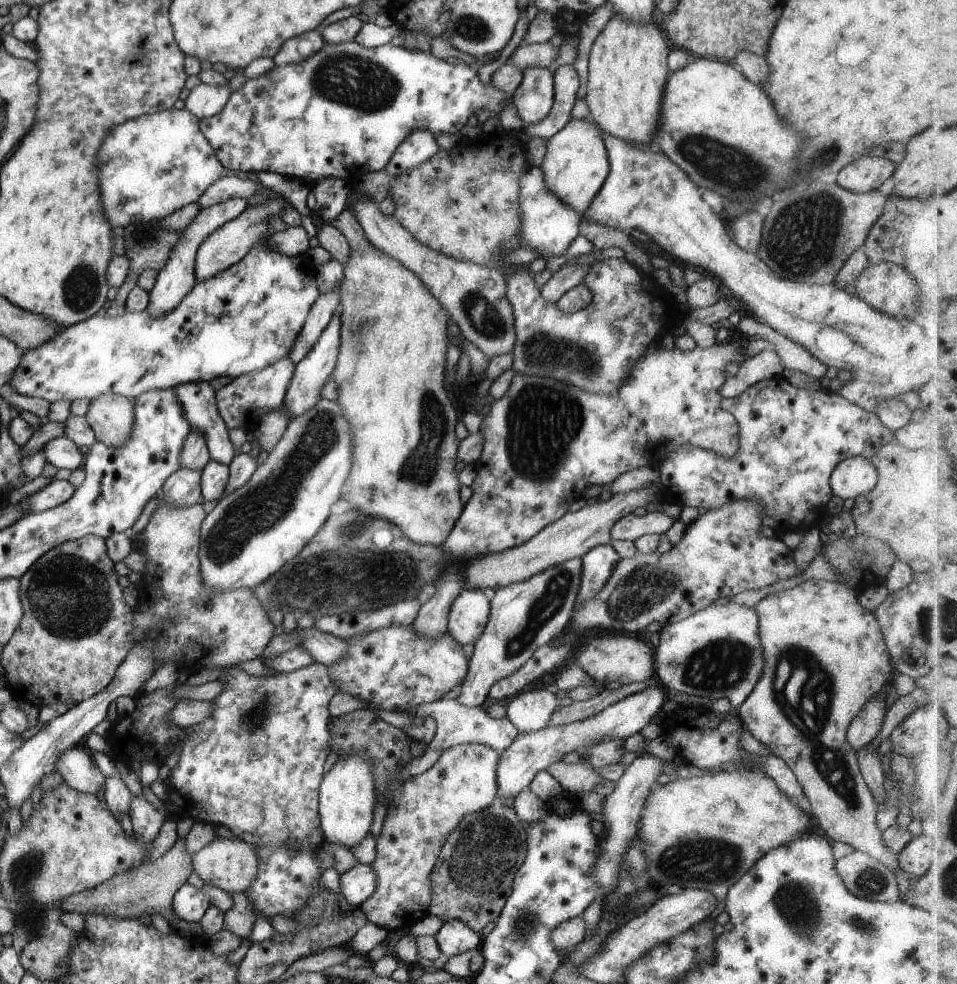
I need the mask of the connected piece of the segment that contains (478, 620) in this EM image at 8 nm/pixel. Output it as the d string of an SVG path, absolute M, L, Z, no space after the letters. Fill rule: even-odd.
M463 589L450 604L446 630L457 644L473 644L482 635L489 614L489 596L477 589Z

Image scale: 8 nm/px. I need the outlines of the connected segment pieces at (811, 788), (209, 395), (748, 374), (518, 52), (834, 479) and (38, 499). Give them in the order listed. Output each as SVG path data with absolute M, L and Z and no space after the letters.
M808 579L792 588L770 593L753 605L764 663L759 680L735 710L743 728L771 755L783 760L795 775L810 802L810 815L815 817L825 836L865 852L893 871L898 867L896 854L884 845L875 825L879 806L861 776L856 751L845 740L849 723L894 673L878 622L872 612L859 605L858 591L842 582Z
M207 381L186 382L174 386L172 391L190 428L201 430L210 459L228 465L235 452L218 413L213 387Z
M763 349L744 360L738 368L737 375L726 378L719 388L721 398L735 397L759 380L781 375L784 367L775 349Z
M549 41L521 45L510 54L507 63L520 71L527 67L547 68L555 60L557 51Z
M852 456L838 462L831 471L828 483L832 494L845 500L870 491L877 479L878 472L869 459Z
M53 478L45 486L21 498L17 503L21 506L23 515L31 512L38 513L65 503L68 498L71 498L73 491L73 485L69 484L69 481Z

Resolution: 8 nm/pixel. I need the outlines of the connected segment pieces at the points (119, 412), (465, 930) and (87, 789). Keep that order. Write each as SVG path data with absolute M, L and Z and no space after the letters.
M101 395L89 400L85 420L93 429L97 441L108 447L122 447L130 437L134 425L134 408L132 400L117 395Z
M456 920L442 923L434 937L440 952L448 957L477 949L482 941L480 933Z
M76 745L67 749L54 762L53 769L59 771L63 783L69 788L94 797L102 794L106 777L85 748Z

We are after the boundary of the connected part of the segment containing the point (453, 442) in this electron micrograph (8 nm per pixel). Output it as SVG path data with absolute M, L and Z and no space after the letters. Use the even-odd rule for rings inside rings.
M345 204L344 209L332 220L332 225L346 238L350 248L348 261L343 264L342 281L338 284L340 294L340 345L338 348L338 359L335 368L330 374L339 389L339 396L334 401L339 403L344 417L348 420L352 432L352 465L350 466L347 482L343 484L344 490L340 493L339 499L348 502L349 509L355 513L375 515L379 518L389 520L394 524L411 542L433 546L440 544L447 538L448 532L453 528L457 517L463 510L459 499L459 481L457 481L455 466L456 450L459 441L453 433L453 427L458 422L461 410L452 406L449 401L451 395L443 389L443 374L445 366L445 350L449 340L447 332L448 313L441 306L441 303L430 293L430 290L419 280L419 277L412 273L403 263L387 256L383 251L377 250L364 236L359 221Z

